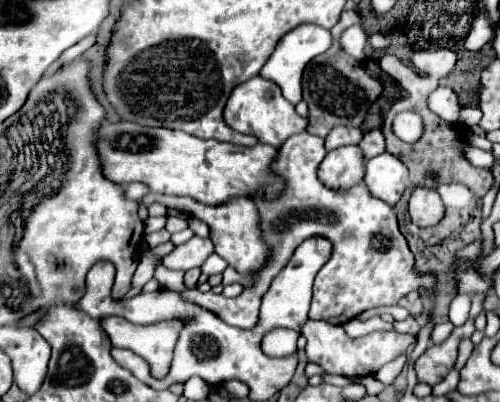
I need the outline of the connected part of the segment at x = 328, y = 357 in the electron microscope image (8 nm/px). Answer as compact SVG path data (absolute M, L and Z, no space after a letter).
M308 319L300 331L300 335L306 337L308 341L308 361L320 365L324 373L330 375L344 375L344 377L366 377L374 375L382 365L388 361L400 357L406 353L408 345L414 341L412 335L400 335L396 331L386 331L386 333L370 333L366 337L352 339L346 335L342 325L332 325L326 321L312 321Z

